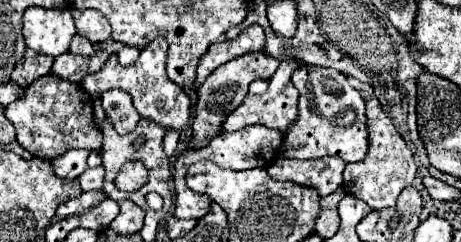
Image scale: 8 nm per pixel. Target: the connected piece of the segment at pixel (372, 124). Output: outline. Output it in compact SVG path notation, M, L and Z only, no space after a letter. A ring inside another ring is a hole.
M348 78L348 82L352 88L356 88L362 94L362 98L366 102L368 154L364 156L364 160L360 160L356 164L346 164L346 168L344 168L344 190L346 190L346 194L352 194L352 196L364 200L372 210L384 210L384 208L394 206L398 194L406 186L412 184L412 180L416 176L414 156L412 156L412 150L406 146L404 138L398 134L392 120L382 110L378 98L374 96L374 88L356 80L356 78Z

